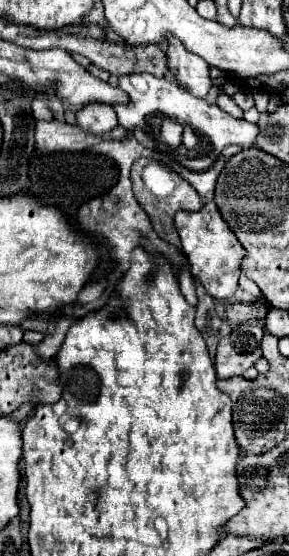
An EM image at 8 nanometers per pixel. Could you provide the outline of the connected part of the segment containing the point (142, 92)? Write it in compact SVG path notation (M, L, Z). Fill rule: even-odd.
M131 73L131 75L119 77L117 85L131 97L129 105L117 105L115 107L119 125L125 127L127 131L141 129L143 133L147 133L149 137L153 137L157 141L159 151L171 155L175 161L179 161L183 167L187 167L191 171L209 169L227 145L253 147L253 139L257 139L257 135L261 133L259 123L249 123L245 119L235 119L229 113L221 111L217 105L209 105L205 99L197 99L197 97L189 95L183 87L179 87L175 81L169 81L165 77L157 79L149 73ZM161 115L171 117L171 119L179 121L185 127L183 143L177 149L171 149L169 145L161 143L155 137L155 131L157 131L155 119L161 117Z

